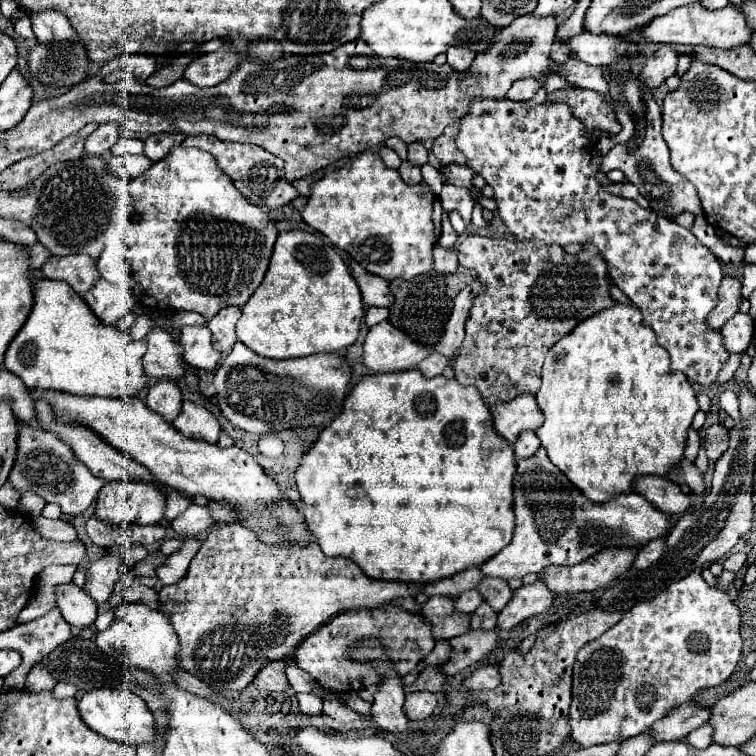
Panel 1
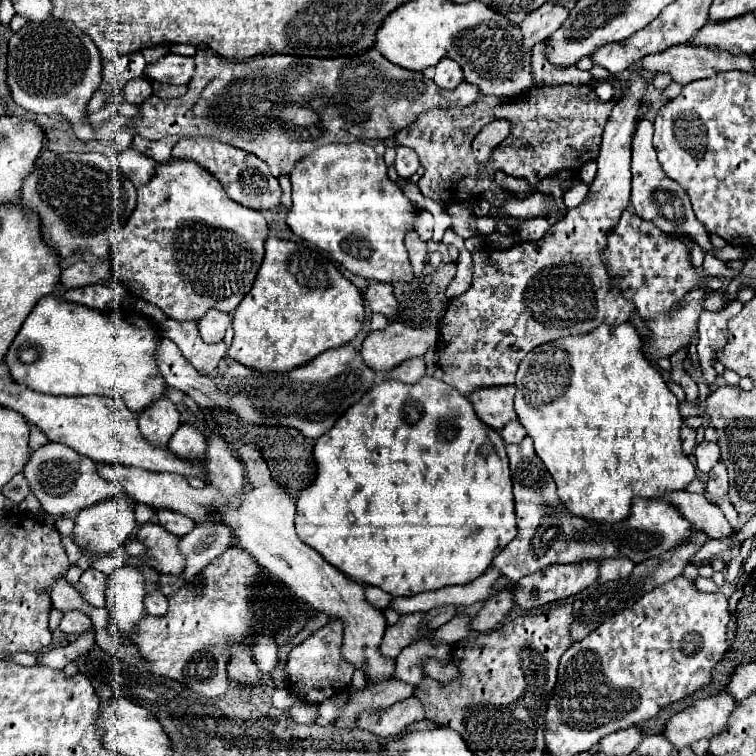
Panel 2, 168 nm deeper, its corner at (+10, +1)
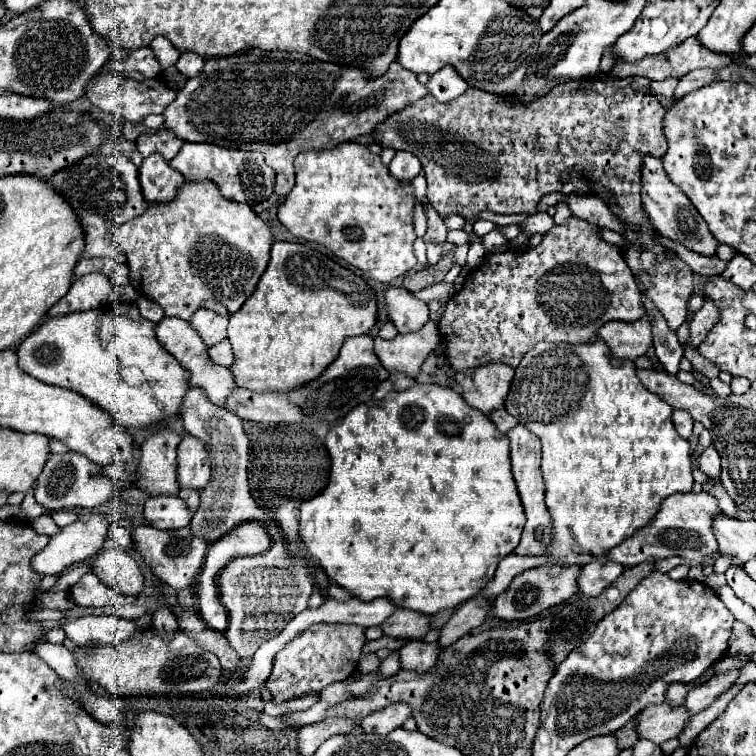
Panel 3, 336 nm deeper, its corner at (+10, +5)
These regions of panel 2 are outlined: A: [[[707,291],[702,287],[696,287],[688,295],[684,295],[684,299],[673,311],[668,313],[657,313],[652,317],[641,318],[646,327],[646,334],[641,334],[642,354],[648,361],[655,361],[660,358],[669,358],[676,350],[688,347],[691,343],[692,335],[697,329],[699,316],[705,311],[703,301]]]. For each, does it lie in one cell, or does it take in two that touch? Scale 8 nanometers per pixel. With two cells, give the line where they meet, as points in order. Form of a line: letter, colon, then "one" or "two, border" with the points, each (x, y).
A: one

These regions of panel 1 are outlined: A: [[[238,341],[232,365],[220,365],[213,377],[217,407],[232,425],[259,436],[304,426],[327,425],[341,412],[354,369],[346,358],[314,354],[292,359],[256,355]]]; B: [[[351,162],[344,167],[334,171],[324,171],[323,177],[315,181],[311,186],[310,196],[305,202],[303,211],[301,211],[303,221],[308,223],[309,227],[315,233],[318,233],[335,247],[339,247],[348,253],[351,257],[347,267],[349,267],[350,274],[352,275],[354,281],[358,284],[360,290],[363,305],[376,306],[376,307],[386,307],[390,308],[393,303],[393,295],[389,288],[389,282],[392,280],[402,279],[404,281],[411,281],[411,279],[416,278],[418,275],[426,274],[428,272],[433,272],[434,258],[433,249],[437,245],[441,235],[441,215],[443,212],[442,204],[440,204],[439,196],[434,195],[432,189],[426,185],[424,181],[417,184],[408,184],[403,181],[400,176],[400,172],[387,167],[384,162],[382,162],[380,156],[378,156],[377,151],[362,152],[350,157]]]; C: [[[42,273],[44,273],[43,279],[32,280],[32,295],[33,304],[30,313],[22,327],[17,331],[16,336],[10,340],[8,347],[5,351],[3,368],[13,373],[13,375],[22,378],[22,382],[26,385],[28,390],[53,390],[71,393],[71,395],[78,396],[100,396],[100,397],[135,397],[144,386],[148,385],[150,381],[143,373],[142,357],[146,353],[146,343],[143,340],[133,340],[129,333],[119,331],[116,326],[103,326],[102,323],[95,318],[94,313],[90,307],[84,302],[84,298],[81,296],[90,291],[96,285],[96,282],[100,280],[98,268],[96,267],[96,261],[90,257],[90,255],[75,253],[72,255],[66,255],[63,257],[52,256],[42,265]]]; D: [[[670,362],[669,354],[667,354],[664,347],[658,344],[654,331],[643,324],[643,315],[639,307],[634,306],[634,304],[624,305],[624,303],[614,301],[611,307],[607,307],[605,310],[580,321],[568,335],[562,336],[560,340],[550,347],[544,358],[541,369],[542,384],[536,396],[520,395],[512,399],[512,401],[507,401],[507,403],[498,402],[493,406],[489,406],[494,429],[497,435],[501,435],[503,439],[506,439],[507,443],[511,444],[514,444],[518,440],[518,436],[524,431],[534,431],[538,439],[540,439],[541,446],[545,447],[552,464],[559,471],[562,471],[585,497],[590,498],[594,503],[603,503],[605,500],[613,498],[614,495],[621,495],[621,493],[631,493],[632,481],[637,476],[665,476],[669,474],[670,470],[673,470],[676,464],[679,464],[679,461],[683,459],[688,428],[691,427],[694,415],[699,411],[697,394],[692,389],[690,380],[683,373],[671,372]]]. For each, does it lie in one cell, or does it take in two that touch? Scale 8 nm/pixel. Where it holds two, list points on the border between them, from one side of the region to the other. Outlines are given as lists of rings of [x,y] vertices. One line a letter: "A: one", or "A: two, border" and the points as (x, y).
A: one
B: two, border (351, 258), (370, 272), (385, 278), (388, 282)
C: two, border (44, 278), (65, 280), (81, 295)
D: two, border (535, 396), (535, 401), (544, 417), (543, 422), (535, 432)

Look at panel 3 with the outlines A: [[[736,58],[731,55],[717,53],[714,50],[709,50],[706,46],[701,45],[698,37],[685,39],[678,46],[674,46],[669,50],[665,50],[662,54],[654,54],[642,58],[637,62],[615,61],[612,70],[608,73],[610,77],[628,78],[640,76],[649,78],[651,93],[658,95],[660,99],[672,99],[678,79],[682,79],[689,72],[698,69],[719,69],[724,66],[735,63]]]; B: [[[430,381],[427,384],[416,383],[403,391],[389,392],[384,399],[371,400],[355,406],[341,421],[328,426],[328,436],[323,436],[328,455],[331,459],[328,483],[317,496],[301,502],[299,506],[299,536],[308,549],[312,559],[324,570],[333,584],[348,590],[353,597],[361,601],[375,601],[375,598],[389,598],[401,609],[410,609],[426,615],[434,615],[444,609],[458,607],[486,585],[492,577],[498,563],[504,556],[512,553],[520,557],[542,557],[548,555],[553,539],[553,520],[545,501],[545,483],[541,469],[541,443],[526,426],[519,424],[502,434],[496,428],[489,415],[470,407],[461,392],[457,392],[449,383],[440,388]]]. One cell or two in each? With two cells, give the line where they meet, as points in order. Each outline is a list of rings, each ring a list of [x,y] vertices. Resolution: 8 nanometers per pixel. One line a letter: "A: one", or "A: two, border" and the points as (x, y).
A: two, border (677, 79), (673, 76), (668, 76), (660, 80), (652, 79), (650, 81)
B: two, border (505, 434), (509, 448), (510, 471), (525, 518), (520, 539), (515, 548), (510, 552)

